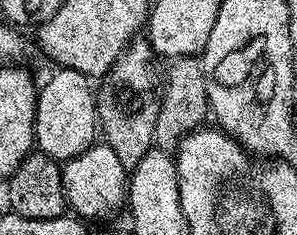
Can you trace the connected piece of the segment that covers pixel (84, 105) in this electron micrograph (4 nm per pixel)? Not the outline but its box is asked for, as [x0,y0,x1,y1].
[35,68,98,162]

